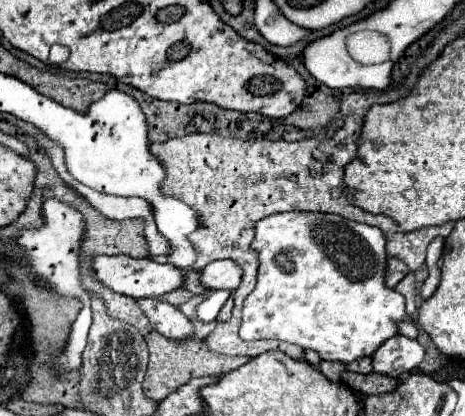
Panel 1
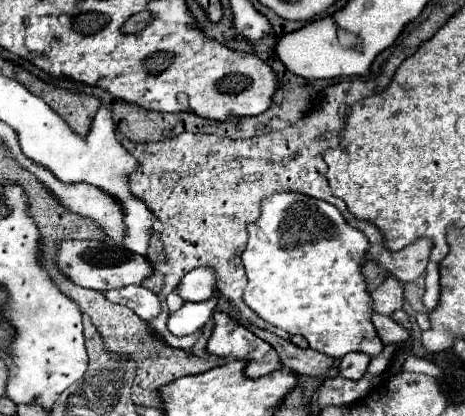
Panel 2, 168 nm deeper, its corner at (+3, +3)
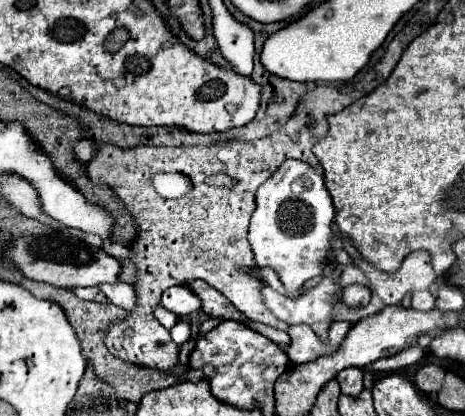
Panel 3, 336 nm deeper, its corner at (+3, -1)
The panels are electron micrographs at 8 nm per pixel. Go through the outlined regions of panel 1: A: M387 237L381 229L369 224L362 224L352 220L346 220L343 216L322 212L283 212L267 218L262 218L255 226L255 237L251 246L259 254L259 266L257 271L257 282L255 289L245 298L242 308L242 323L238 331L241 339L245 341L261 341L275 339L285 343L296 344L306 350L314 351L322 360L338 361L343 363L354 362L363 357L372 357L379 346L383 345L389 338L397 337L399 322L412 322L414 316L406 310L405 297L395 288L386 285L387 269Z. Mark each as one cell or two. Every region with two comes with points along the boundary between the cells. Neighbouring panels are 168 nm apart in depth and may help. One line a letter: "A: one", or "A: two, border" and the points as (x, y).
A: one

